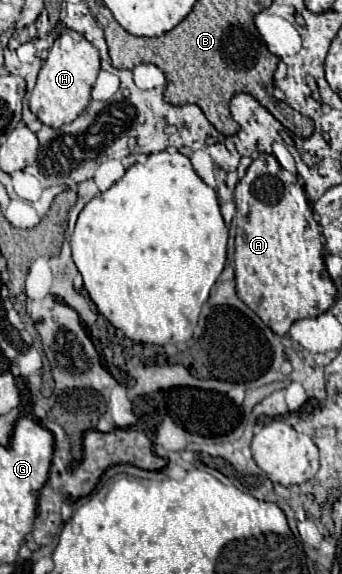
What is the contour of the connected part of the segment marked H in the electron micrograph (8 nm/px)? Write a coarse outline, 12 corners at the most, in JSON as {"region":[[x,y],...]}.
{"region":[[80,33],[60,35],[30,93],[48,127],[90,103],[100,53]]}

